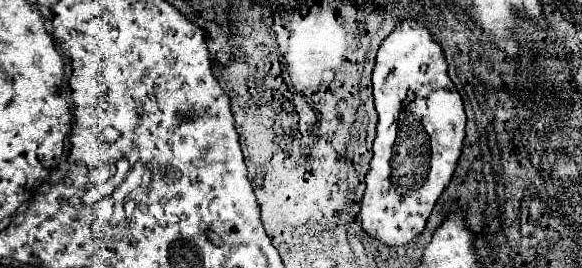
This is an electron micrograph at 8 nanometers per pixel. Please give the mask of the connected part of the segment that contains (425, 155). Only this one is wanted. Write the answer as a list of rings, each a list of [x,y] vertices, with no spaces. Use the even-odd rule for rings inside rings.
[[[403,18],[397,22],[395,30],[381,42],[377,64],[373,70],[373,94],[379,122],[377,138],[373,142],[371,168],[365,176],[367,188],[359,212],[361,228],[383,246],[403,246],[425,228],[425,222],[437,198],[453,176],[465,136],[465,110],[461,96],[447,74],[443,48],[433,40],[425,24],[415,18]]]

